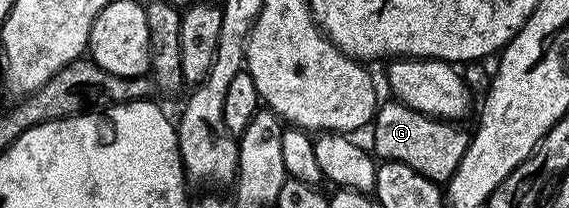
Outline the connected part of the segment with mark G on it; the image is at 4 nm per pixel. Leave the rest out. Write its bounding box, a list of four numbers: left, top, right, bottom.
[371,99,470,183]

